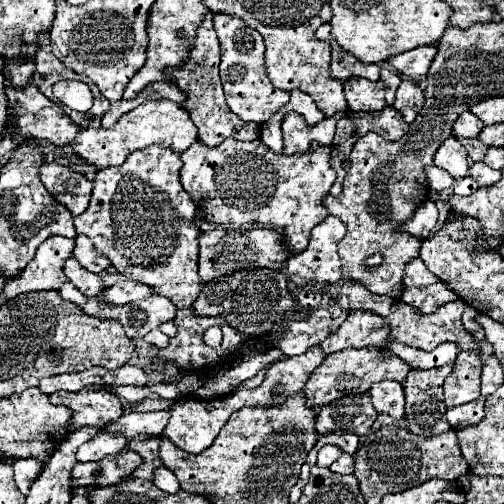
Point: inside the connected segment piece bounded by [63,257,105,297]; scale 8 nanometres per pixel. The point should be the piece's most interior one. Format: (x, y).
(89, 283)

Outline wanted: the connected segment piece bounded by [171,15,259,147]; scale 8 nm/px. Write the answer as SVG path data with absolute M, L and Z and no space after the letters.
M207 15L203 27L199 27L199 31L197 31L197 39L195 39L195 47L191 51L191 59L185 63L183 69L171 71L171 77L175 79L177 87L183 87L183 91L187 95L187 107L185 109L189 111L193 123L199 129L199 141L203 141L211 147L219 145L221 141L225 141L229 137L239 139L239 141L255 141L255 139L259 139L259 125L239 119L225 105L223 87L221 87L221 79L219 79L221 49L219 49L219 39L215 35L211 21L213 21L213 15Z

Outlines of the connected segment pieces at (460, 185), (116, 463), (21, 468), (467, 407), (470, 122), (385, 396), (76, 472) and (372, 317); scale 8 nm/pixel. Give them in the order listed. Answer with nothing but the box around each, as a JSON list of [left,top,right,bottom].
[[453,177,479,195],[96,449,141,487],[13,459,43,495],[445,397,485,431],[453,111,483,139],[369,381,405,419],[73,463,99,485],[321,311,389,357]]

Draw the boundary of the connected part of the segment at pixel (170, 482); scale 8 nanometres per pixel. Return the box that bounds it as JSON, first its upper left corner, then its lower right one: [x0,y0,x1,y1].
[153,467,179,493]

